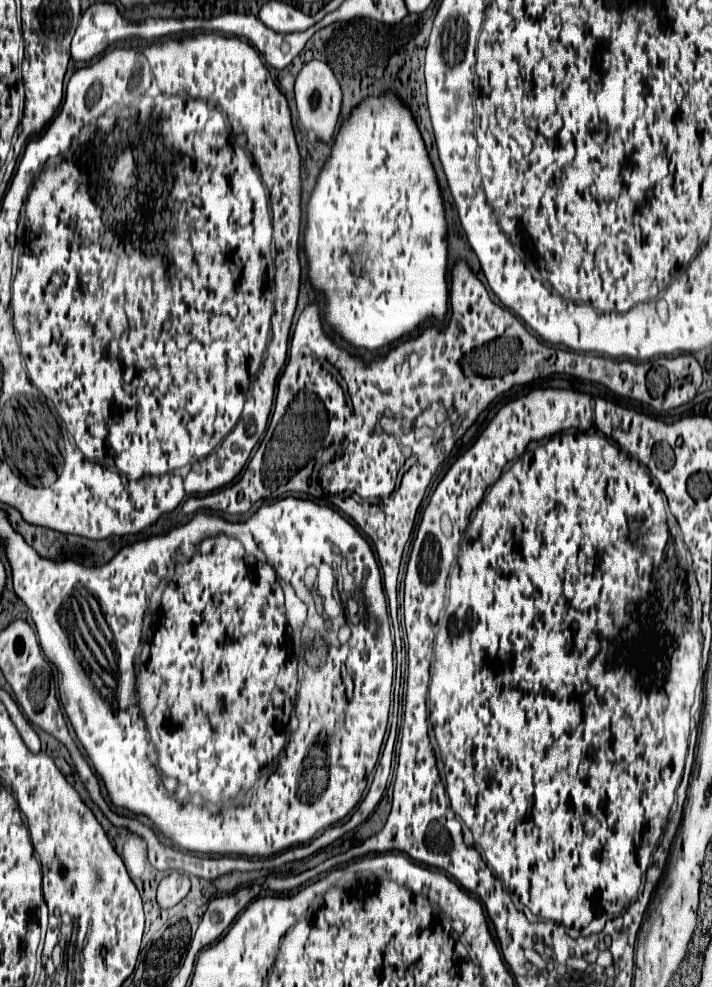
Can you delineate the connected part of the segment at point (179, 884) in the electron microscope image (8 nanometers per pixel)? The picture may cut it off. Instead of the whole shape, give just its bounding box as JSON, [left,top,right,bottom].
[156,872,190,908]

